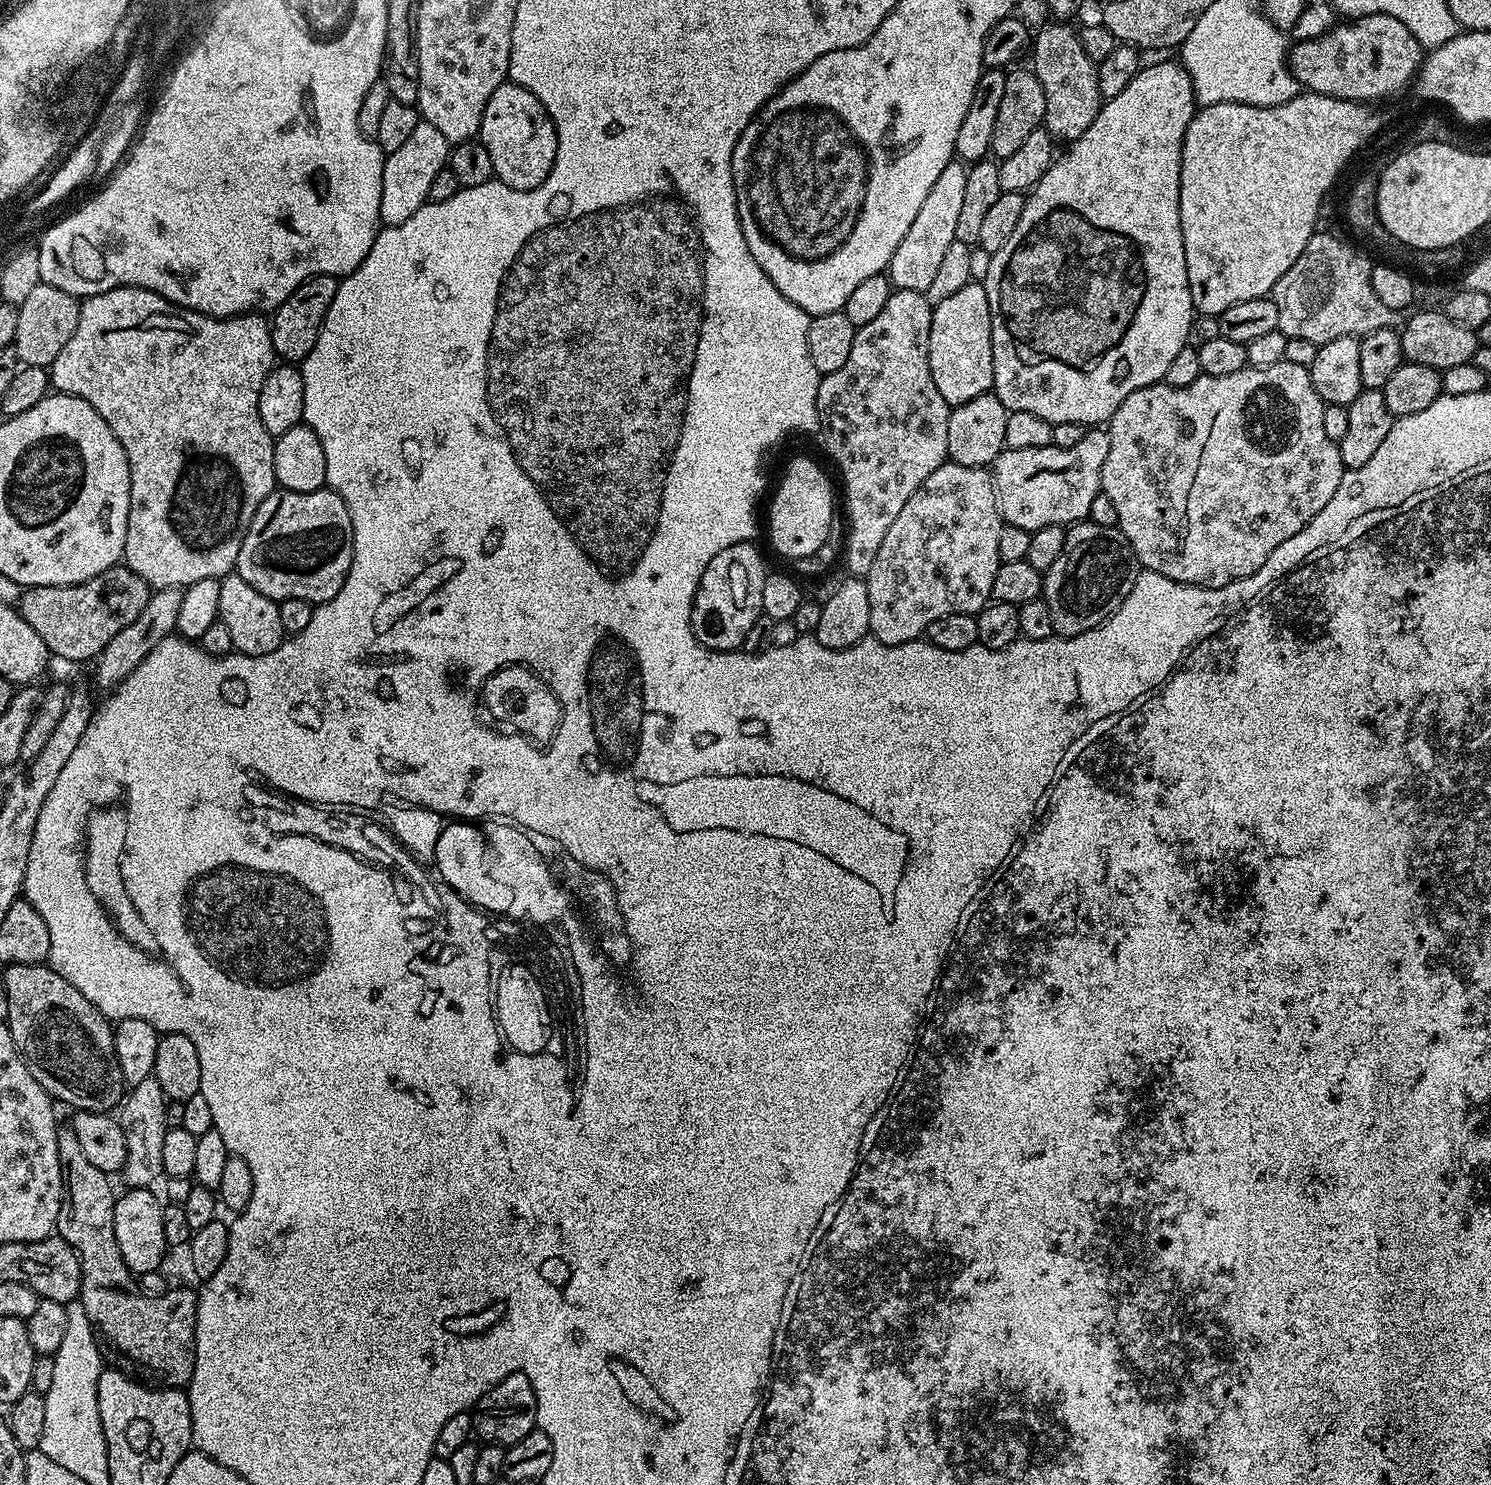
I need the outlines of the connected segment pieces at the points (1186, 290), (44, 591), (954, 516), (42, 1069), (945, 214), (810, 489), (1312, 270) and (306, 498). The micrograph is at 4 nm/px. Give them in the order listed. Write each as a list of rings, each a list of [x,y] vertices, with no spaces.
[[[1175,59],[1160,60],[1157,64],[1141,67],[1138,74],[1134,74],[1134,78],[1130,78],[1130,86],[1126,86],[1126,90],[1122,90],[1122,94],[1114,94],[1112,100],[1104,100],[1100,106],[1100,113],[1094,118],[1094,122],[1090,122],[1090,126],[1086,126],[1086,130],[1076,140],[1071,141],[1067,145],[1068,148],[1064,153],[1057,155],[1053,159],[1052,164],[1046,170],[1046,174],[1042,174],[1042,178],[1036,184],[1035,188],[1027,193],[1024,209],[1022,210],[1022,218],[1018,218],[1018,226],[1014,226],[1014,234],[1010,234],[1010,238],[1006,238],[1006,243],[1002,246],[1002,250],[991,253],[988,269],[984,272],[982,283],[986,290],[986,298],[990,298],[990,314],[992,315],[992,349],[994,350],[994,382],[992,387],[994,395],[1002,402],[1002,406],[1009,412],[1025,412],[1026,414],[1038,414],[1038,418],[1042,418],[1051,424],[1061,424],[1062,422],[1078,422],[1085,426],[1100,426],[1111,420],[1112,415],[1118,410],[1118,406],[1122,406],[1122,402],[1126,402],[1126,398],[1130,398],[1130,394],[1134,394],[1134,390],[1142,390],[1148,388],[1152,384],[1158,384],[1163,381],[1166,369],[1170,367],[1170,361],[1176,355],[1178,350],[1189,347],[1191,337],[1194,332],[1194,309],[1192,307],[1192,299],[1190,298],[1190,286],[1186,278],[1186,250],[1182,246],[1182,222],[1180,221],[1180,171],[1182,170],[1182,142],[1186,134],[1186,126],[1190,126],[1193,116],[1198,111],[1196,103],[1196,95],[1192,92],[1192,80],[1189,74],[1183,68],[1183,65]]]
[[[117,566],[90,578],[81,584],[67,584],[66,586],[34,586],[21,591],[18,601],[18,611],[26,623],[46,642],[49,653],[53,657],[61,656],[64,660],[88,660],[99,656],[100,652],[118,634],[118,630],[126,630],[142,610],[146,610],[146,602],[152,597],[153,589],[148,587],[134,570],[127,566]]]
[[[951,462],[938,466],[938,470],[934,470],[934,474],[930,474],[930,478],[926,478],[926,482],[922,482],[922,486],[918,486],[918,490],[914,490],[914,494],[910,494],[910,502],[906,502],[906,506],[902,506],[898,518],[894,518],[890,530],[886,530],[886,538],[882,538],[882,547],[878,550],[878,555],[874,557],[874,566],[870,566],[866,577],[868,593],[870,594],[869,633],[878,642],[886,645],[905,644],[911,640],[921,639],[927,633],[930,622],[938,622],[938,618],[946,618],[946,614],[979,613],[993,599],[994,576],[998,574],[1002,563],[998,554],[998,538],[1002,535],[1004,525],[1004,521],[1000,518],[996,491],[992,485],[992,474],[987,467],[975,468],[974,466],[962,466]]]
[[[47,963],[43,964],[9,964],[3,969],[2,979],[6,982],[6,999],[10,1002],[10,1010],[8,1011],[7,1025],[10,1034],[14,1038],[16,1048],[23,1056],[28,1064],[28,1069],[34,1074],[34,1078],[45,1088],[52,1097],[53,1101],[69,1104],[69,1109],[79,1110],[82,1112],[107,1112],[119,1109],[125,1095],[126,1085],[124,1083],[124,1075],[118,1066],[118,1058],[114,1050],[114,1028],[113,1025],[101,1014],[95,1006],[86,998],[82,998],[82,994],[78,994],[78,990],[74,990],[74,986],[70,986],[70,982],[66,982],[66,978],[62,978],[62,974],[58,974]]]
[[[954,158],[948,163],[946,170],[938,174],[930,194],[926,194],[926,202],[922,202],[910,230],[906,230],[906,238],[898,242],[898,250],[894,250],[894,258],[890,258],[888,263],[886,275],[891,280],[893,289],[927,293],[946,249],[957,240],[958,213],[964,201],[967,173],[968,168],[959,159]]]
[[[794,457],[785,466],[768,508],[768,540],[773,550],[792,562],[814,554],[814,550],[826,542],[826,534],[830,534],[830,522],[837,515],[836,504],[838,508],[827,474],[810,457]]]
[[[1322,233],[1317,239],[1312,235],[1312,243],[1307,252],[1300,257],[1300,263],[1290,266],[1282,278],[1271,290],[1271,297],[1278,306],[1278,331],[1288,338],[1306,338],[1308,342],[1314,342],[1317,346],[1326,342],[1334,342],[1334,338],[1343,336],[1355,336],[1362,338],[1379,328],[1387,328],[1393,323],[1394,313],[1384,305],[1374,294],[1372,285],[1372,269],[1374,264],[1366,258],[1352,252],[1351,248],[1345,248],[1344,244],[1337,243],[1328,234]]]
[[[325,486],[309,492],[280,488],[258,506],[242,550],[238,550],[235,575],[246,578],[258,594],[282,601],[302,598],[314,606],[324,604],[342,590],[352,565],[354,530],[350,510],[337,492]]]

